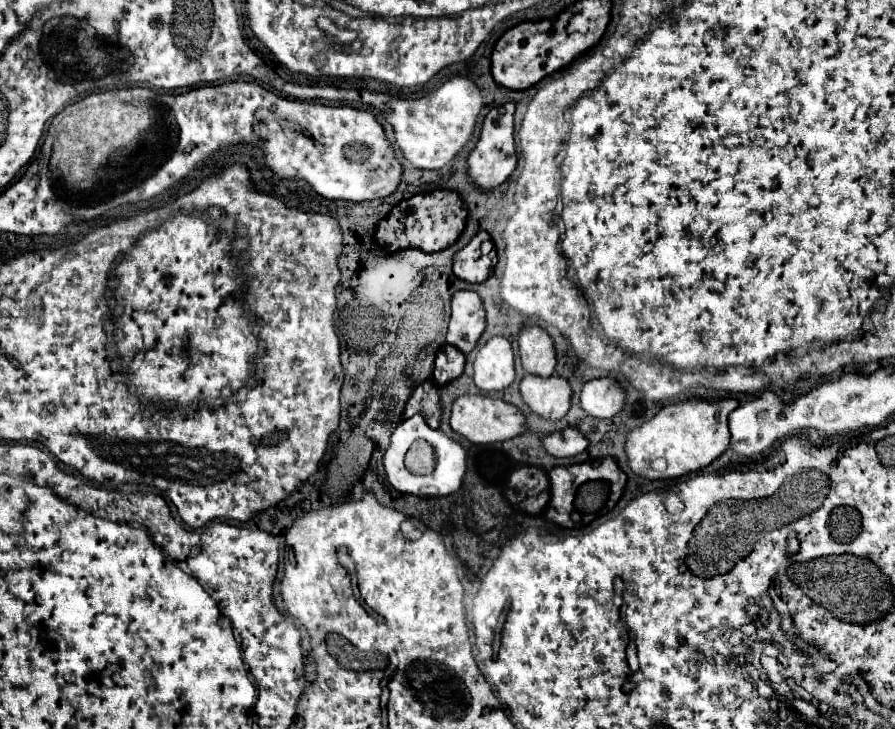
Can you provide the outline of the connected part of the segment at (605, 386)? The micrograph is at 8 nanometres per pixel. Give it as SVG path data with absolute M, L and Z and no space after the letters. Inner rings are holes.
M610 376L590 380L582 388L582 408L594 418L612 418L626 404L626 390Z

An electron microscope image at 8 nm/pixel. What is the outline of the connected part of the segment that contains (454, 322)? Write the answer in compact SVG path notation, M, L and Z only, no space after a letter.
M456 292L452 296L452 316L446 342L468 354L486 328L486 312L476 292Z

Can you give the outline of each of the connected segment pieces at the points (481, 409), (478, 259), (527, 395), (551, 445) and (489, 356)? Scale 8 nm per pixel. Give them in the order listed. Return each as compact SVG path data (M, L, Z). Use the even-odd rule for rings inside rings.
M460 396L454 402L450 426L468 438L472 444L494 444L504 442L510 438L516 438L526 432L526 416L512 404L500 400L500 398L488 398L488 396Z
M478 232L468 246L464 246L456 256L454 256L454 274L460 280L466 282L484 282L486 278L492 276L494 264L496 264L496 252L492 250L490 254L480 252L480 244L484 240L490 240L488 232Z
M526 374L520 382L520 392L530 410L542 418L560 420L570 408L572 388L562 376L538 378L534 374Z
M570 426L570 428L564 428L564 434L554 432L554 434L542 436L542 444L546 452L556 458L572 458L586 450L588 438L578 428Z
M490 338L474 362L474 384L484 392L498 392L514 382L514 354L506 338Z

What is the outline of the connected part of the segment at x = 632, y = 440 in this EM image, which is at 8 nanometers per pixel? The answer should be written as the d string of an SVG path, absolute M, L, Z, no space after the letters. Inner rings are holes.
M692 398L688 402L668 404L664 406L652 420L644 422L640 428L632 430L626 440L626 454L630 460L630 468L644 478L678 478L688 472L696 472L716 460L730 444L728 430L728 414L738 408L736 398L726 400L700 400ZM656 458L666 458L664 470L654 470L652 462Z

